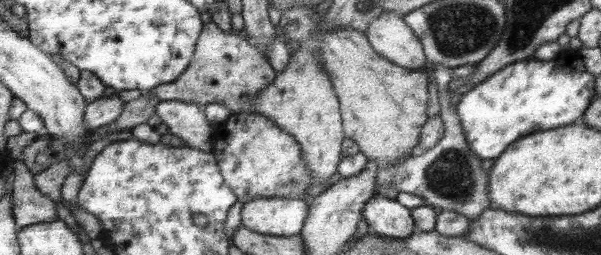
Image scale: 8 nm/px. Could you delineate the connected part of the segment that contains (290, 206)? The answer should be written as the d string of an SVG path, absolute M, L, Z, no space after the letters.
M261 198L243 203L242 226L258 234L277 237L300 235L309 214L309 203L299 198Z

